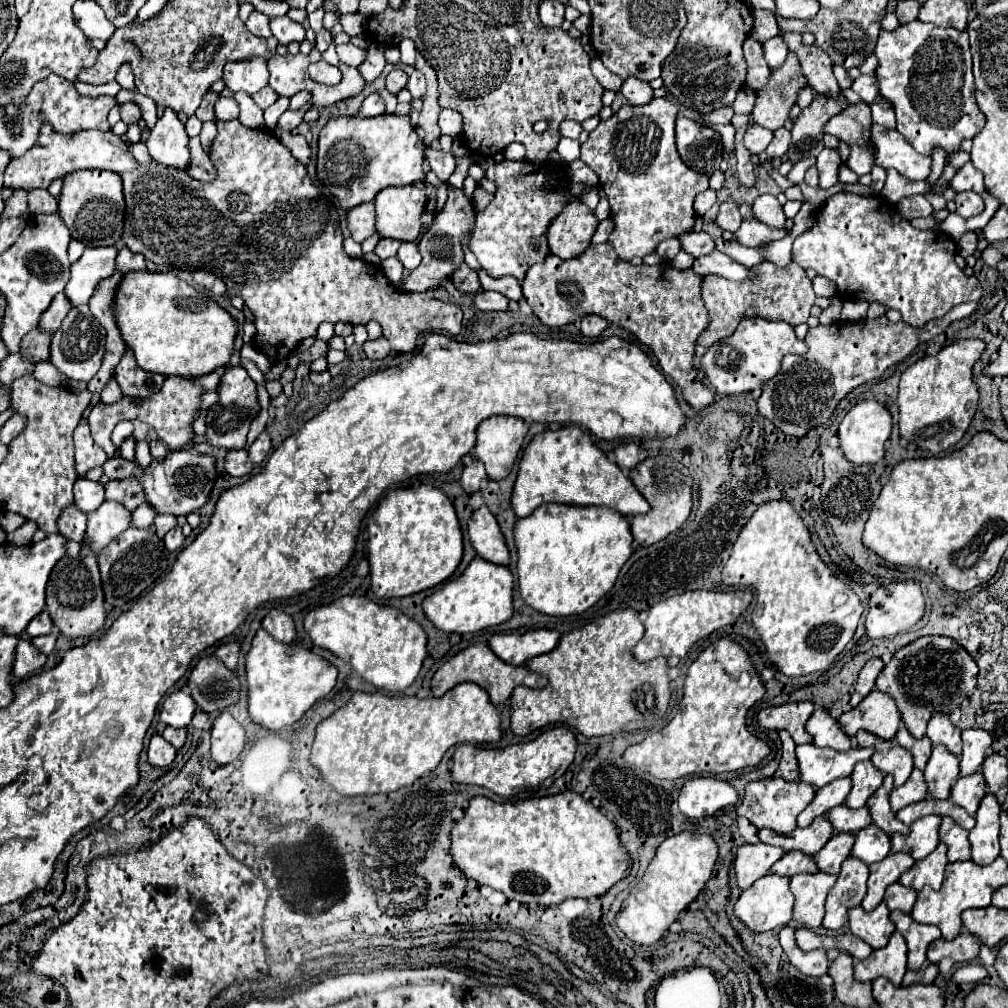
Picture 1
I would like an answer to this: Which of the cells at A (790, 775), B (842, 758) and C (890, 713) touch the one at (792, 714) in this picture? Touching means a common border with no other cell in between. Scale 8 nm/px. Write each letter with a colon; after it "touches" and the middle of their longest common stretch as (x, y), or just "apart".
A: touches (789, 734)
B: touches (803, 743)
C: apart

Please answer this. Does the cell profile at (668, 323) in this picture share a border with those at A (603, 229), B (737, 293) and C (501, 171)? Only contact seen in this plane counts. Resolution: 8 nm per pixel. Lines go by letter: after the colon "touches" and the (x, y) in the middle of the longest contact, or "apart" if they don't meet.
A: touches (598, 244)
B: touches (706, 311)
C: touches (533, 265)

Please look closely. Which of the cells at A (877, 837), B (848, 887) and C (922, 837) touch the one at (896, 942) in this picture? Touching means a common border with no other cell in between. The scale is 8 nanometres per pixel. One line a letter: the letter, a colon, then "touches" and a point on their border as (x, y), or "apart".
A: apart
B: apart
C: apart

